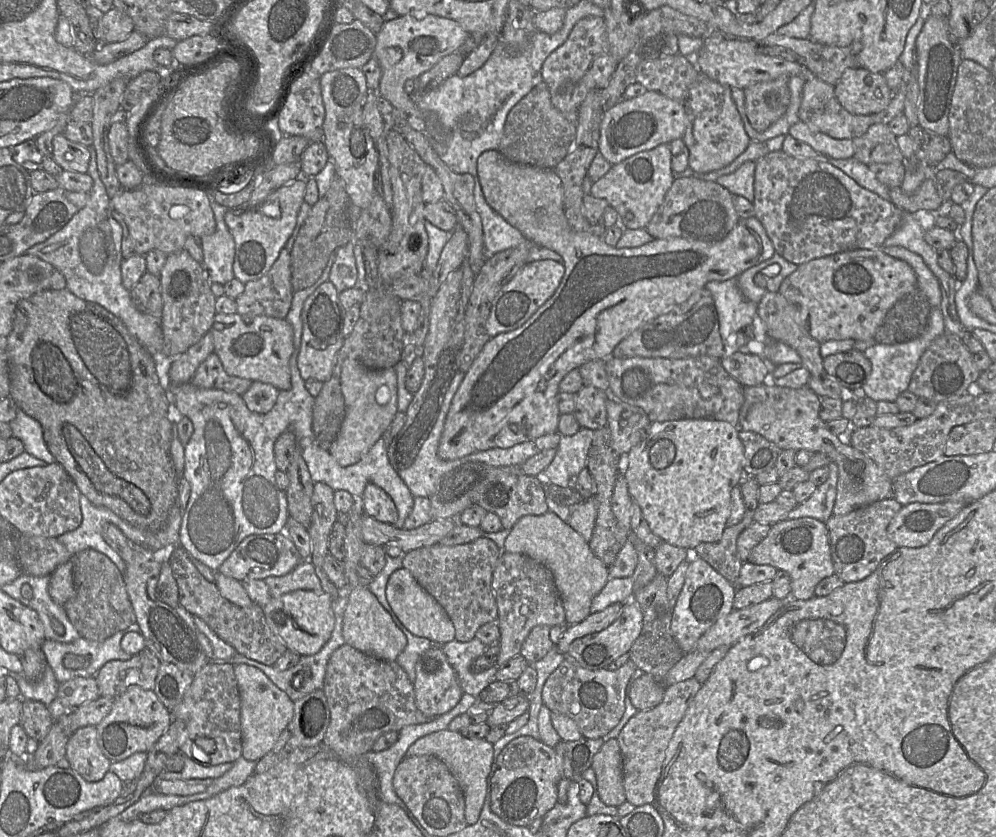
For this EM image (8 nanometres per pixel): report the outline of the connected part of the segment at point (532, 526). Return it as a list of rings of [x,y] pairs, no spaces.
[[[550,510],[542,515],[526,515],[510,529],[504,544],[508,553],[519,553],[545,565],[553,573],[569,625],[591,614],[593,598],[610,579],[608,567],[597,558],[584,538]]]

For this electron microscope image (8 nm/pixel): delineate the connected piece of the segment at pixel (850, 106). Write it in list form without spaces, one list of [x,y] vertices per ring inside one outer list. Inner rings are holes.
[[[848,68],[834,85],[839,103],[851,114],[872,115],[886,109],[892,91],[882,73],[864,68]]]

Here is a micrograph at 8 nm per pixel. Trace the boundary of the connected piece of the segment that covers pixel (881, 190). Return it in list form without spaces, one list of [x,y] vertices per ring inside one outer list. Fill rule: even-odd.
[[[851,157],[847,159],[827,158],[827,162],[837,167],[853,180],[855,180],[861,187],[877,194],[885,200],[891,201],[889,188],[880,183],[875,174],[865,164]]]

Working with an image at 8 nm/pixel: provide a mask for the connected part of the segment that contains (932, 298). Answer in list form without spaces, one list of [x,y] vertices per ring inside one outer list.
[[[882,246],[881,249],[885,254],[907,262],[916,274],[917,287],[925,294],[930,306],[941,308],[940,284],[920,255],[901,246]]]

